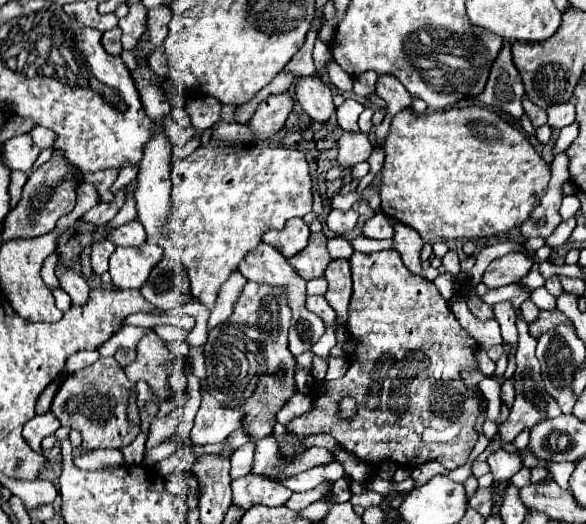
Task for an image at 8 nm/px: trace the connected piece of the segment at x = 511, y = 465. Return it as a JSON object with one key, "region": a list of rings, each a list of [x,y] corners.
{"region":[[[497,448],[487,458],[487,464],[491,466],[495,482],[499,482],[499,480],[511,480],[511,476],[521,470],[521,456],[519,454],[509,454],[503,448]]]}

